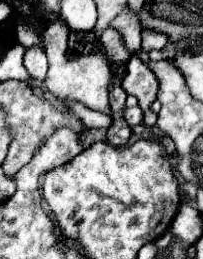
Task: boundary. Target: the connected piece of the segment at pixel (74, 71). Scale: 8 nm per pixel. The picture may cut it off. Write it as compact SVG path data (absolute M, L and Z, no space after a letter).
M62 17L48 23L42 37L44 37L45 53L49 64L45 79L48 91L64 101L80 101L92 111L108 111L110 109L110 87L114 85L114 75L108 67L106 57L102 53L96 53L96 55L82 55L66 59L68 25L64 23Z

